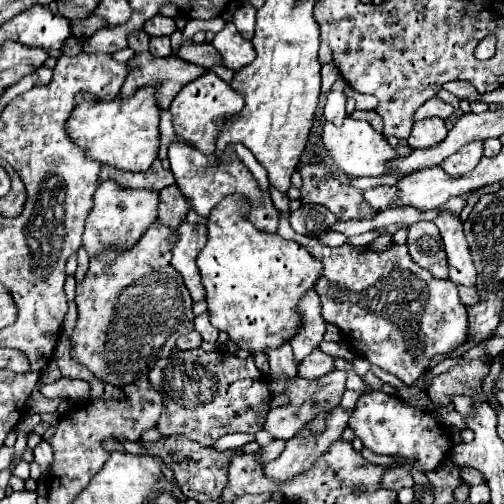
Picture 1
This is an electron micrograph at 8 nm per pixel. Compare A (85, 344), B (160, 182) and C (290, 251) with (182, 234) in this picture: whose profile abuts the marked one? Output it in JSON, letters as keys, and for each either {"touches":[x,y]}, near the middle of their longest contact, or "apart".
{"A":{"touches":[177,270]},"B":"apart","C":{"touches":[198,267]}}

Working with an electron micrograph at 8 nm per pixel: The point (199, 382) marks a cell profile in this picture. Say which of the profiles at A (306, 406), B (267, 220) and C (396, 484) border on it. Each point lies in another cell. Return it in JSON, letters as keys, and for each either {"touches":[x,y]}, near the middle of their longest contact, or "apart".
{"A":{"touches":[266,418]},"B":"apart","C":"apart"}

